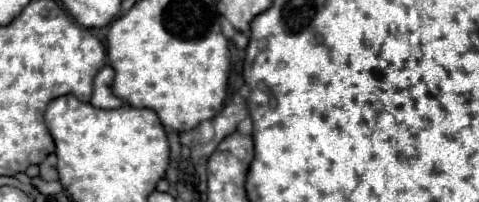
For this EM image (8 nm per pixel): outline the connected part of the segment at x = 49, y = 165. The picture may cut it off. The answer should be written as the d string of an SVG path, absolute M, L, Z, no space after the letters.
M49 154L49 156L39 164L39 168L41 168L41 178L43 178L43 180L57 180L57 166L55 166L55 162L57 162L55 154Z

